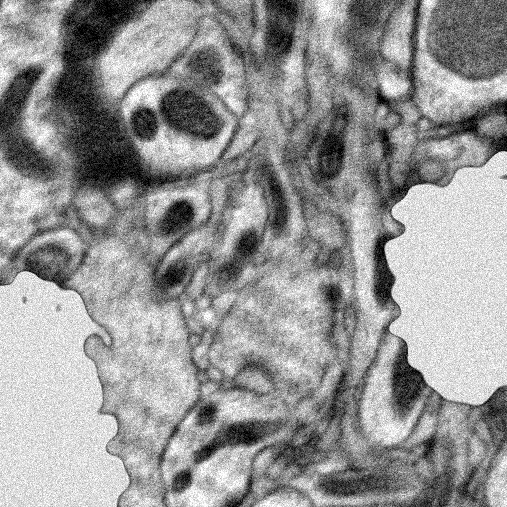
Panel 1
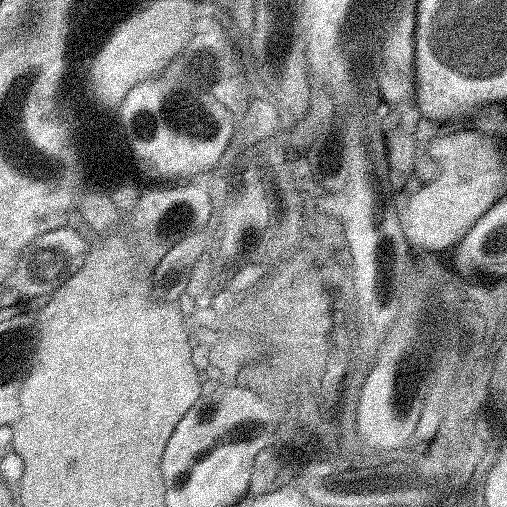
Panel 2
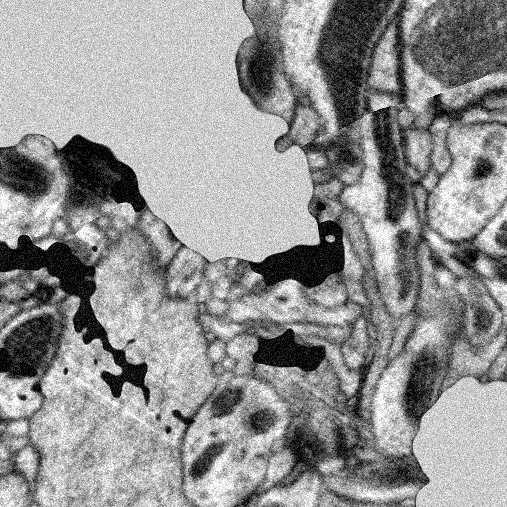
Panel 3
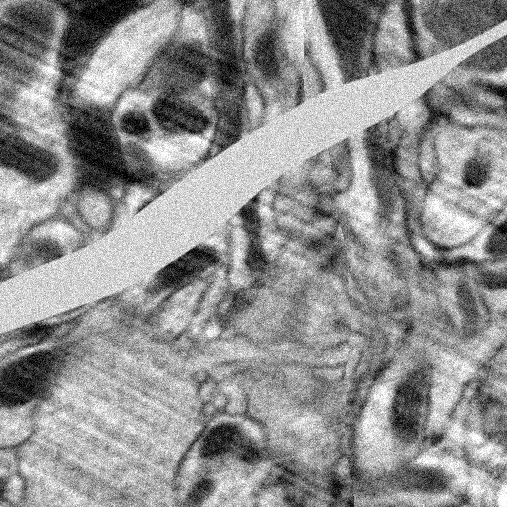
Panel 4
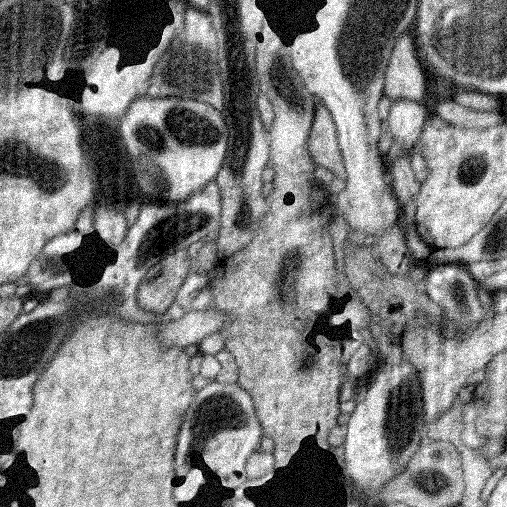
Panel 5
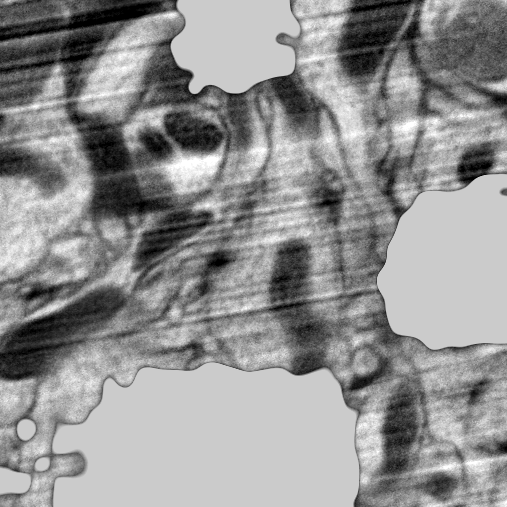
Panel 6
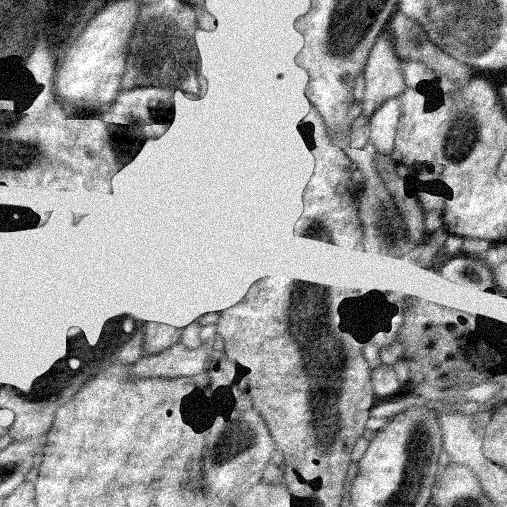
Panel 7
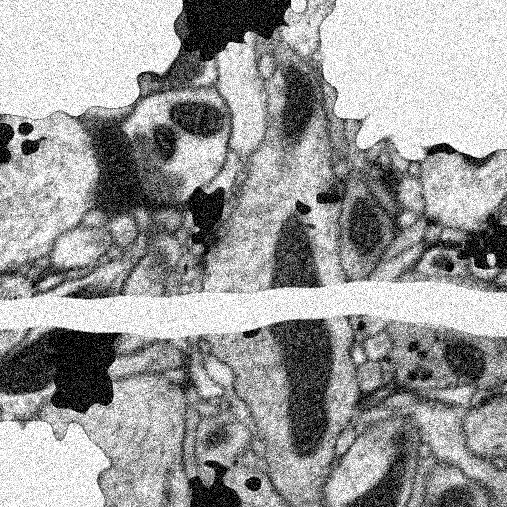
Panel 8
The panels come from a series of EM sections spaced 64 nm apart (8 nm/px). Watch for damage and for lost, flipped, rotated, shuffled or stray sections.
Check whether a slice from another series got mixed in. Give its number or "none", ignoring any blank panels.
none

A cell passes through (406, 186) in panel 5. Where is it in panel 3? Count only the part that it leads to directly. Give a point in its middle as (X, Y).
(419, 144)

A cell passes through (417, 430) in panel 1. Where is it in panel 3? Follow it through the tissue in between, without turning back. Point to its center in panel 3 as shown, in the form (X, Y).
(467, 364)

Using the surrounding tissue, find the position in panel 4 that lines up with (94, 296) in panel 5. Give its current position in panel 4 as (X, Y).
(103, 328)

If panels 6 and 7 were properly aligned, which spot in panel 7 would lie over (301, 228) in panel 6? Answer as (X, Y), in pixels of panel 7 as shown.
(324, 216)

